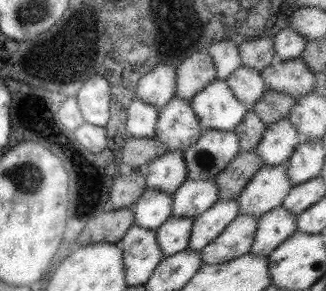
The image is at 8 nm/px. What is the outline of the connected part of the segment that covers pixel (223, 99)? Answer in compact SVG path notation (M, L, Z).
M217 78L194 93L189 105L202 129L217 131L234 131L249 109L247 104L237 101L226 80Z

